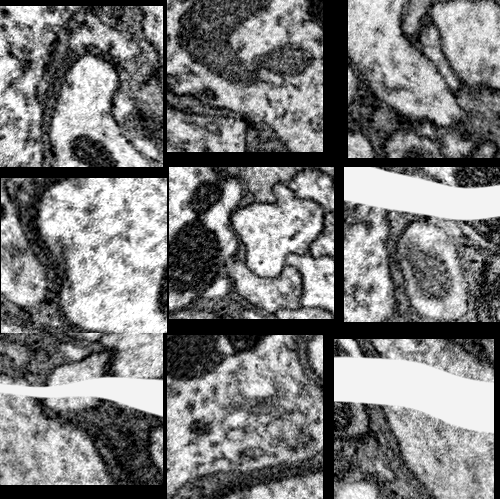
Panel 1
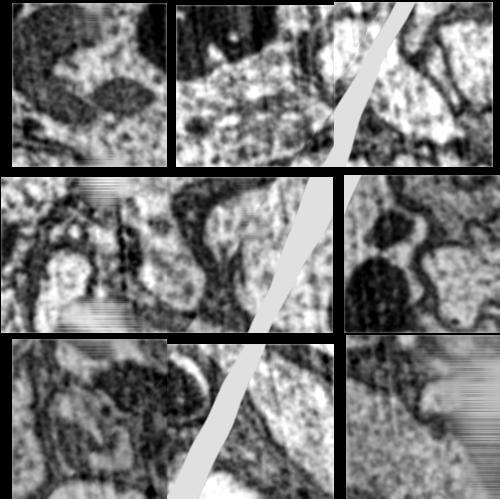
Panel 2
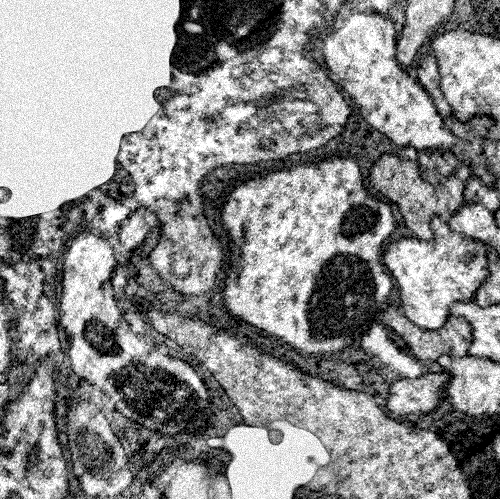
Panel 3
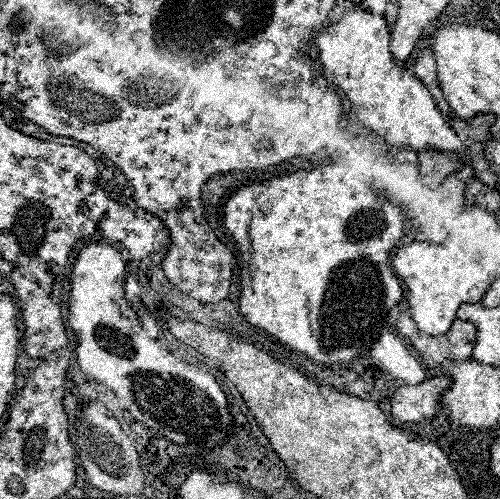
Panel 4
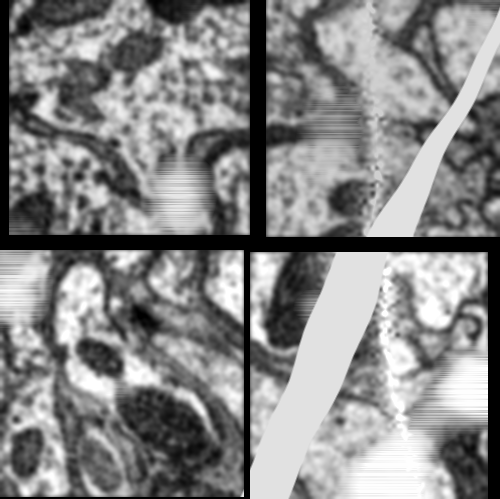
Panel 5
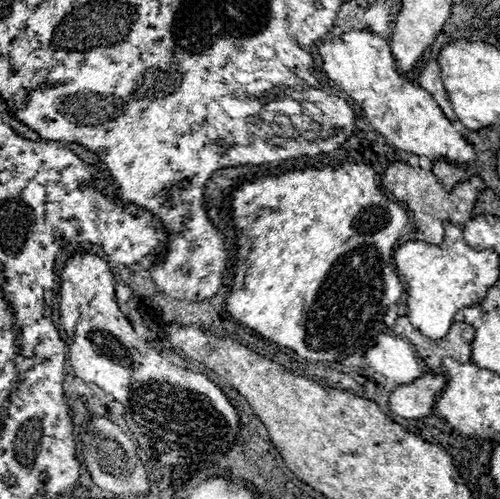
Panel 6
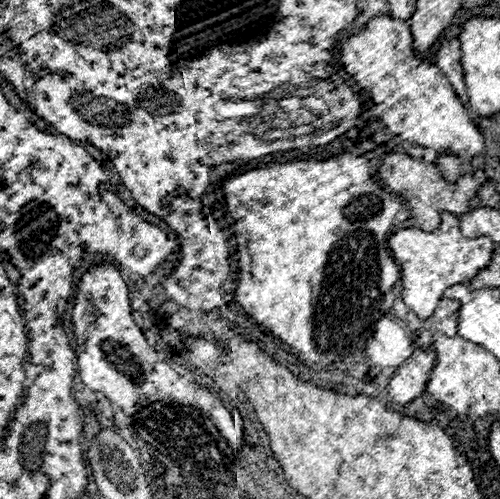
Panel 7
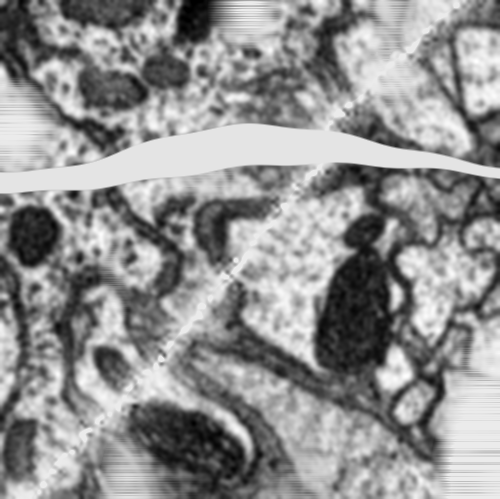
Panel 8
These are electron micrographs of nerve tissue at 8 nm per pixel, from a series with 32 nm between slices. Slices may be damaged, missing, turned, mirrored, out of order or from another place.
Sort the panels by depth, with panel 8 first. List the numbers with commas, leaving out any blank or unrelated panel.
8, 7, 6, 5, 4, 3, 2, 1

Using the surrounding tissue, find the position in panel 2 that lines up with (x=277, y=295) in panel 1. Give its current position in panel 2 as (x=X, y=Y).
(x=474, y=341)

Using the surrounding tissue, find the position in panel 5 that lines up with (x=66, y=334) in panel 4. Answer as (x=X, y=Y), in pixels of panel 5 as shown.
(x=49, y=351)

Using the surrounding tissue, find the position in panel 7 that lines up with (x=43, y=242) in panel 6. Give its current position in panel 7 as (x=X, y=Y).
(x=62, y=250)

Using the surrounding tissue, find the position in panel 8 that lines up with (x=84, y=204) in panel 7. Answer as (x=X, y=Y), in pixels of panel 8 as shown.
(x=79, y=215)

